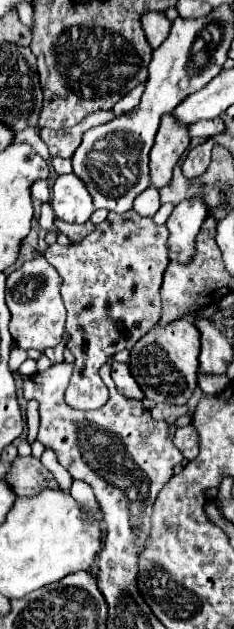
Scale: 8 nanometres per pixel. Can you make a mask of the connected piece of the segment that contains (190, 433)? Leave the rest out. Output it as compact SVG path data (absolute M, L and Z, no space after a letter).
M187 425L187 427L179 427L175 431L175 437L173 437L173 443L175 447L185 455L185 459L195 459L197 453L199 453L199 439L197 439L197 431L193 425Z

